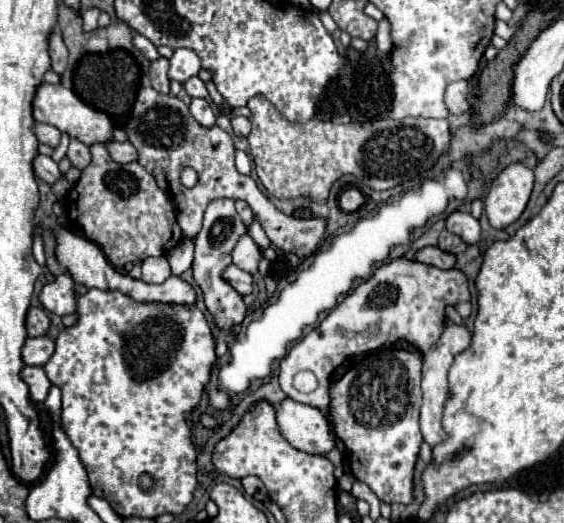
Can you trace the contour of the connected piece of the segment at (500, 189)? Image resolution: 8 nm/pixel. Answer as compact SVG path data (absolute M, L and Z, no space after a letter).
M522 163L506 167L494 181L484 199L484 211L494 229L512 225L524 211L534 185L534 173Z

